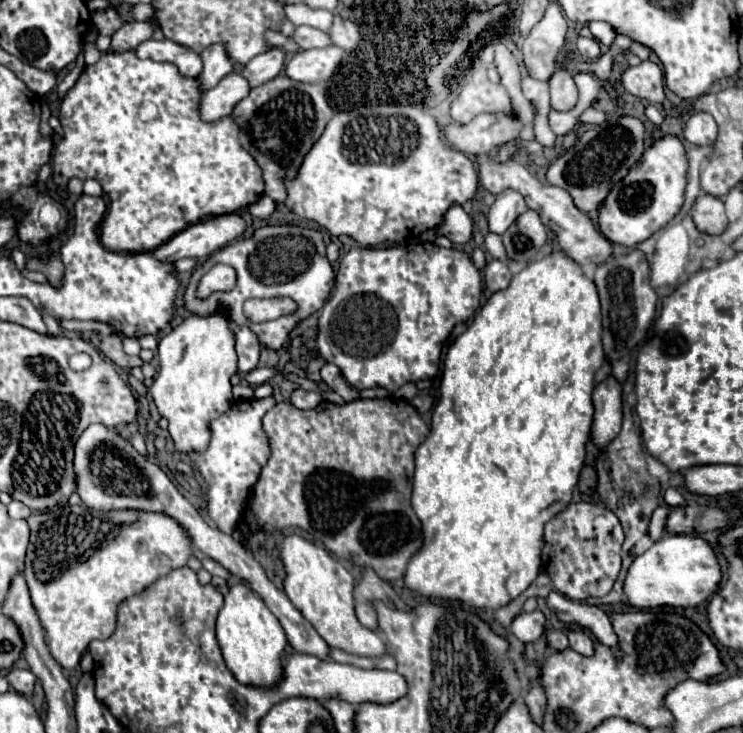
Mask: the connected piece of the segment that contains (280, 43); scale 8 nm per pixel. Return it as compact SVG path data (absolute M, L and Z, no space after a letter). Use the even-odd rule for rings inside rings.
M268 28L268 30L264 32L264 38L266 38L266 44L268 44L270 48L282 48L282 50L286 50L286 52L298 52L298 46L296 46L290 38L286 38L282 32L278 32L278 30Z

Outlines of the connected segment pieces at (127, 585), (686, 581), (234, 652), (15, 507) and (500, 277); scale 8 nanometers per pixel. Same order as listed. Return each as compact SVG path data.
M62 506L58 510L32 514L30 526L30 550L26 552L24 578L32 592L32 604L38 612L40 624L46 632L46 642L54 660L72 670L80 664L82 652L92 640L104 640L114 632L118 604L148 588L156 578L166 576L170 570L180 568L192 554L186 532L170 516L140 512L140 510L110 510L96 512L82 506Z
M668 534L654 542L644 554L636 556L624 580L626 604L632 608L690 608L704 602L718 588L722 578L720 564L706 540L698 536Z
M242 582L228 588L224 594L224 606L216 620L216 638L220 642L224 660L234 672L238 682L256 686L274 686L282 674L282 652L286 648L284 628L270 612L264 600Z
M12 500L10 506L8 506L8 514L10 514L12 518L28 518L28 516L30 516L30 508L24 506L24 504L18 502L18 500Z
M492 260L486 264L484 268L484 282L486 282L486 288L490 292L498 292L498 290L504 290L512 280L512 272L510 268L500 262L500 260Z

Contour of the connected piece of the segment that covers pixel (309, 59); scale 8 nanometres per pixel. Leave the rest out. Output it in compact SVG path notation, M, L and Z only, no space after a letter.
M326 46L326 48L314 48L294 54L286 62L286 74L292 80L298 82L320 82L330 80L336 66L340 64L344 56L344 50L338 46Z

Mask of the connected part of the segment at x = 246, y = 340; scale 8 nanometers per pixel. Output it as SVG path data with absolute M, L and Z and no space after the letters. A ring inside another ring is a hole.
M236 326L234 334L236 334L238 370L254 370L258 366L258 358L262 350L258 336L246 326Z

